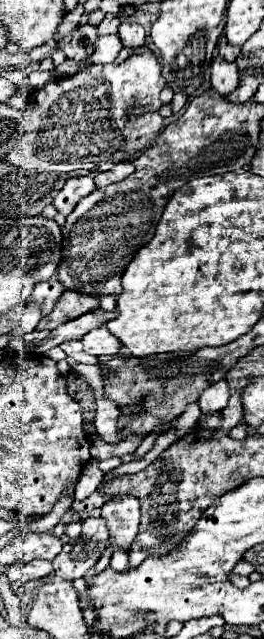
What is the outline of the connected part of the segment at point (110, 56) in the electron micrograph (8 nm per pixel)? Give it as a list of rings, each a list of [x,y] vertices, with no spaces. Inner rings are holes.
[[[117,34],[105,35],[105,37],[99,37],[97,41],[97,47],[95,47],[95,53],[91,57],[87,57],[79,67],[77,71],[85,69],[85,67],[91,67],[91,65],[105,65],[105,63],[111,63],[115,61],[115,57],[119,55],[123,47]]]

